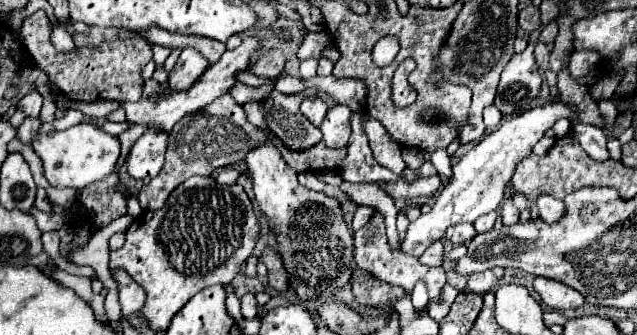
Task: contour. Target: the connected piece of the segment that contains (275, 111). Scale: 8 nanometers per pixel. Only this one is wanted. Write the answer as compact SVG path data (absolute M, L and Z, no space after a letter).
M272 90L262 102L268 128L290 148L304 150L322 140L322 132L312 126L304 114L300 114L300 102L308 96L306 92L282 94Z

